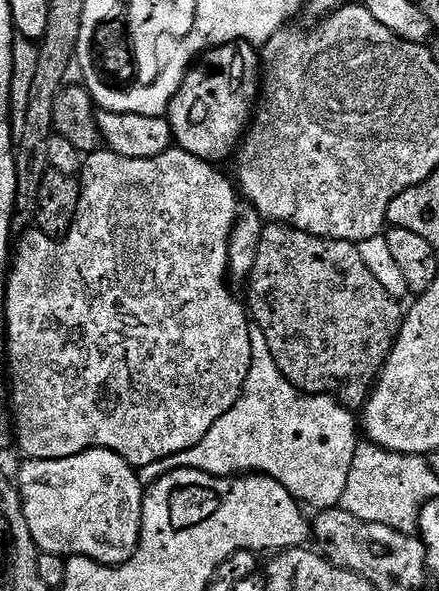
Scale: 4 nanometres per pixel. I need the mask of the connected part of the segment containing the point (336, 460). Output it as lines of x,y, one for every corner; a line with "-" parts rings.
251,325
250,340
252,342
252,364
248,372
248,380
244,380
242,395
236,404
212,428
208,428
208,436
200,440
192,448
180,452
171,458
153,462
138,470
138,478
143,487
148,488
163,474
171,470
199,470
217,478
232,478
244,474
267,474
272,480
284,484
292,497
307,507
315,506
315,511
333,510
341,503
344,487
348,484
348,472
352,472
352,456
356,456
360,445
360,426
349,409
337,398
329,394
303,394
296,389
276,368
276,360
272,360
272,352
268,348
268,340
264,340
264,332

